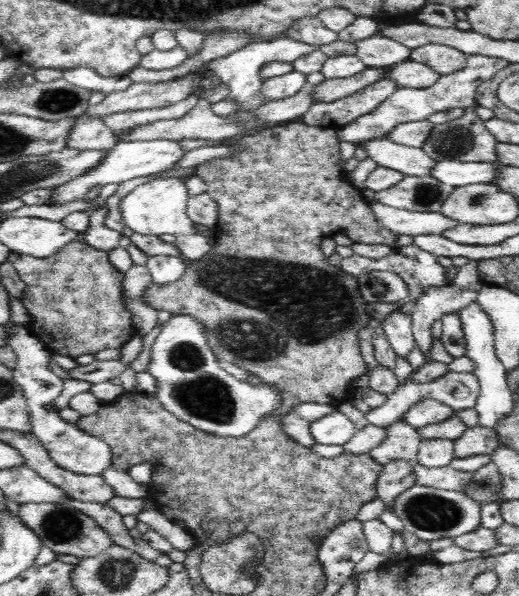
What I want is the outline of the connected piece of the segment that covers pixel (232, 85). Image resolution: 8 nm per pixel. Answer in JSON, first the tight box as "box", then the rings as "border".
{"box":[206,37,318,112],"border":[[[287,37],[275,38],[271,41],[261,41],[249,44],[227,57],[215,59],[206,67],[208,76],[220,77],[223,83],[229,86],[229,95],[227,98],[236,100],[236,104],[243,108],[254,112],[257,108],[263,105],[260,101],[260,91],[264,80],[260,76],[261,68],[273,61],[284,61],[285,63],[293,63],[299,57],[311,53],[313,50],[318,49],[317,46],[303,43],[301,41],[293,41]]]}

